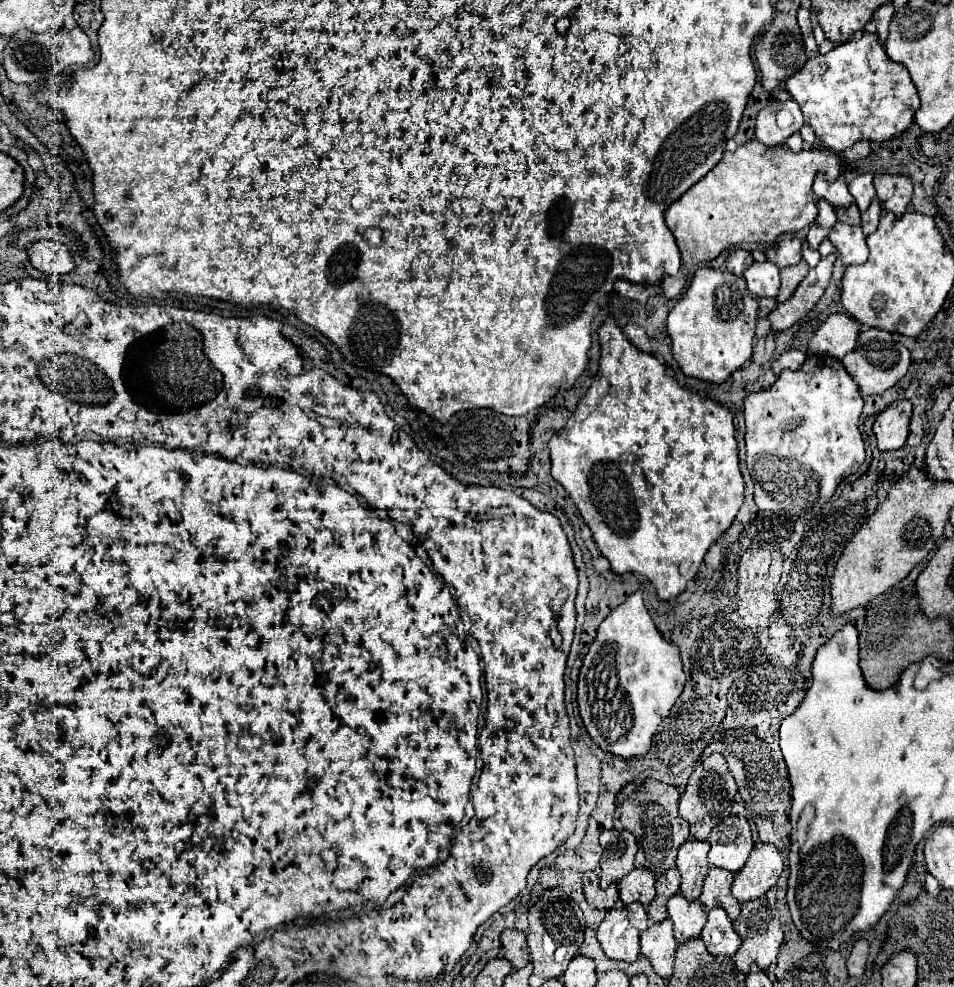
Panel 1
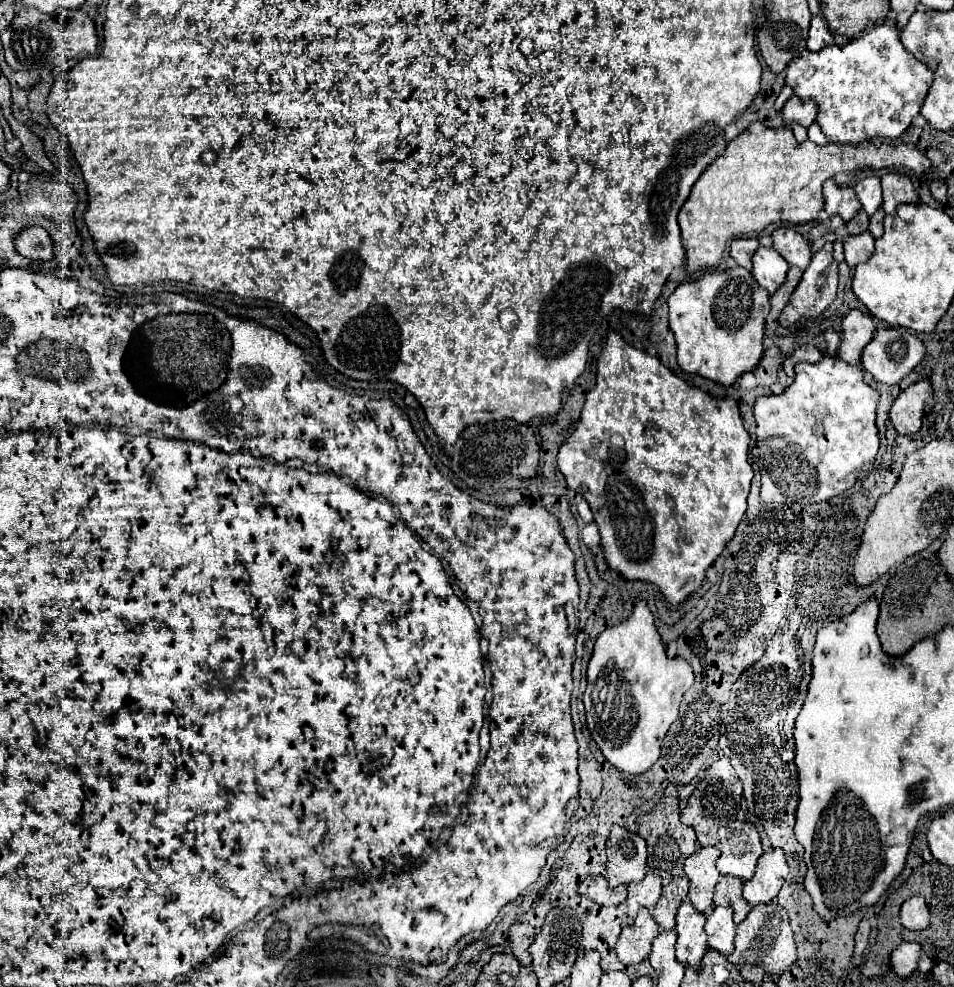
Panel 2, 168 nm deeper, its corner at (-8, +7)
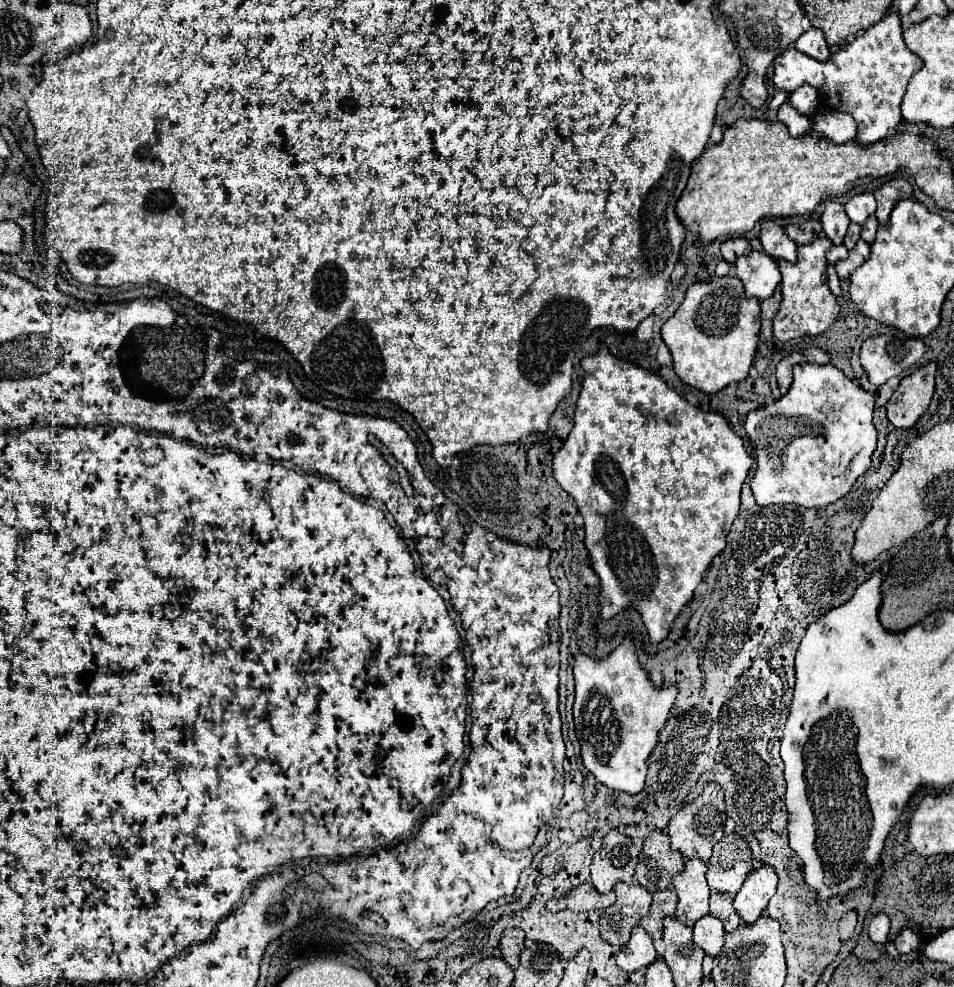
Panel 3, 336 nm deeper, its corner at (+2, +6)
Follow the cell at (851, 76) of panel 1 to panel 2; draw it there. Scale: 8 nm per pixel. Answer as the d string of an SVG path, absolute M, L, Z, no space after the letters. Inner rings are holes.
M894 18L874 26L862 38L852 40L846 46L832 44L820 52L808 52L806 56L794 58L786 68L786 84L794 90L794 94L798 98L816 98L816 102L820 102L820 116L816 122L822 126L828 140L852 146L872 138L898 138L904 134L912 118L920 114L920 106L930 82L932 70L900 44L900 32L896 30Z

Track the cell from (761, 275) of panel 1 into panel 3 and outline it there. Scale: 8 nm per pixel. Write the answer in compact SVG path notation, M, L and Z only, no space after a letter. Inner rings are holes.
M752 251L746 257L738 257L734 267L734 275L742 279L746 295L758 297L760 301L770 297L782 279L776 259L772 259L764 251Z

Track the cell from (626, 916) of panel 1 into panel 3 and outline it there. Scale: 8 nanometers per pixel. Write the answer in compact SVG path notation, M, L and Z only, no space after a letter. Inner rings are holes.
M638 925L634 927L630 941L618 951L616 965L624 971L638 971L654 961L654 953L656 951L652 945L652 937Z

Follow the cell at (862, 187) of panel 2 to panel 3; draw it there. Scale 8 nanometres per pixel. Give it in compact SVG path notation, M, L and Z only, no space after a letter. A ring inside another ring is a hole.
M864 191L864 193L852 195L852 197L844 203L844 207L846 207L848 217L850 217L854 223L864 225L866 219L868 219L868 215L872 215L872 213L876 211L876 199L874 199L872 193Z

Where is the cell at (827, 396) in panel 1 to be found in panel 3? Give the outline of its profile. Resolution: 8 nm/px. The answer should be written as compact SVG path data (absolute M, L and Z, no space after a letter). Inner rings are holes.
M798 363L794 367L794 381L784 397L772 405L758 407L746 417L746 433L750 449L756 459L756 473L750 481L752 493L758 505L784 503L784 497L792 497L798 507L826 507L844 497L852 483L868 471L870 457L876 449L876 427L872 423L874 395L850 381L838 367Z

